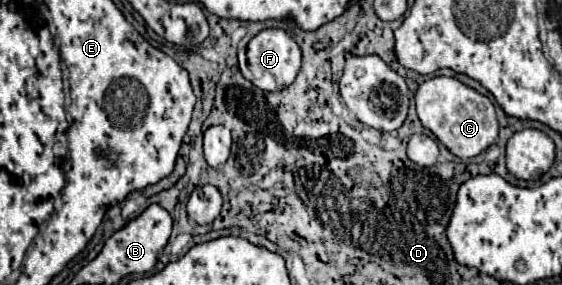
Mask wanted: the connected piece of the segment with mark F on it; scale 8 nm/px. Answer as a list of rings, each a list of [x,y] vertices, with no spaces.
[[[281,28],[261,30],[247,44],[247,60],[241,64],[241,72],[247,80],[251,80],[257,88],[265,92],[277,92],[287,88],[301,68],[301,50],[299,44]]]

